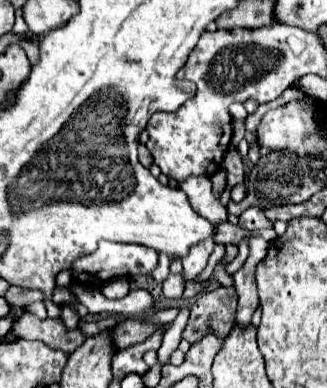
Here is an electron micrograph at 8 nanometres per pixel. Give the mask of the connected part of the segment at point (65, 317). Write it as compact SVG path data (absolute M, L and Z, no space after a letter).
M63 305L63 307L61 307L61 321L67 325L67 329L77 329L81 317L79 317L79 313L77 313L73 307Z

